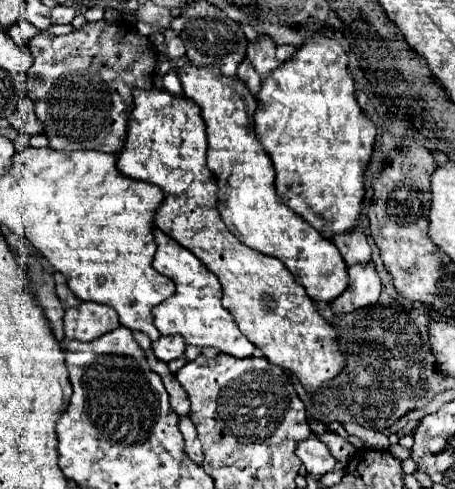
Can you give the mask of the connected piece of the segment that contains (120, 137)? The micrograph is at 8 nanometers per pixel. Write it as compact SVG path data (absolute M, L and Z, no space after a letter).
M94 21L74 29L68 35L38 33L28 45L34 63L26 77L26 95L34 101L38 119L44 123L44 135L56 151L94 149L102 153L120 153L126 143L128 115L134 107L134 89L152 89L152 75L156 71L156 51L148 37L138 35L134 23L128 21Z

